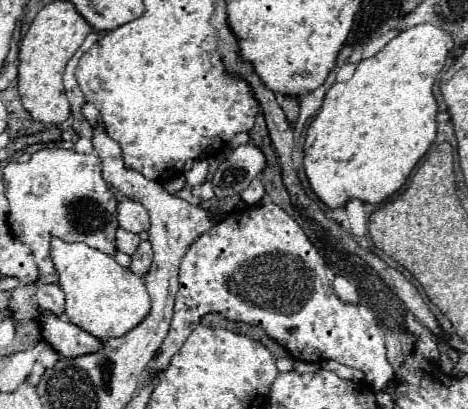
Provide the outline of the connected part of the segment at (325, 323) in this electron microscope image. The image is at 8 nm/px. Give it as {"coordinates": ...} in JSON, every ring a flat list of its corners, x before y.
{"coordinates":[[272,201,238,207,218,223,214,223,210,231,200,235,180,261,180,289,176,293,172,329,160,349,160,355,150,363,150,367,164,367,200,323,200,317,204,313,218,311,234,321,246,321,254,325,258,323,272,339,286,347,296,361,320,363,326,359,334,359,342,365,360,369,364,371,368,385,380,391,392,379,392,365,388,359,384,333,370,309,366,309,364,305,346,305,334,295,332,279,334,273,330,271,330,267,308,241,302,227,282,207]]}

